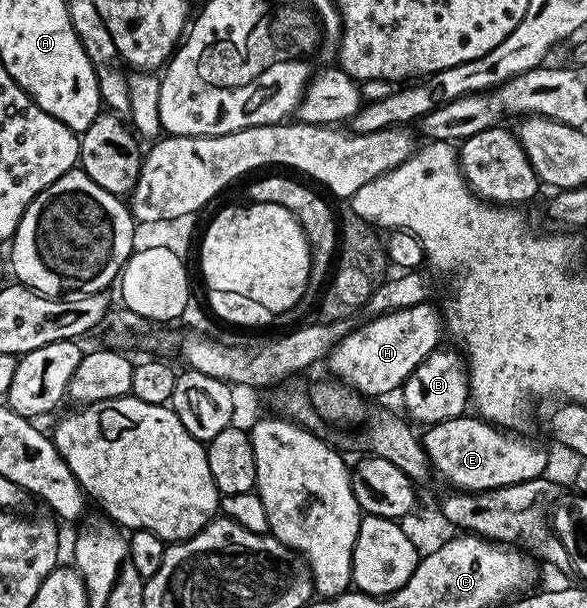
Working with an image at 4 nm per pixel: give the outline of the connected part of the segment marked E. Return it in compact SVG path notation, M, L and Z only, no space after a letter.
M462 415L440 421L438 425L428 426L423 433L423 446L430 459L432 472L453 485L449 487L466 493L483 493L487 489L518 485L546 476L549 457L535 442L516 437L513 434L516 432L506 432L504 428L491 425L488 421L468 421L467 418Z

